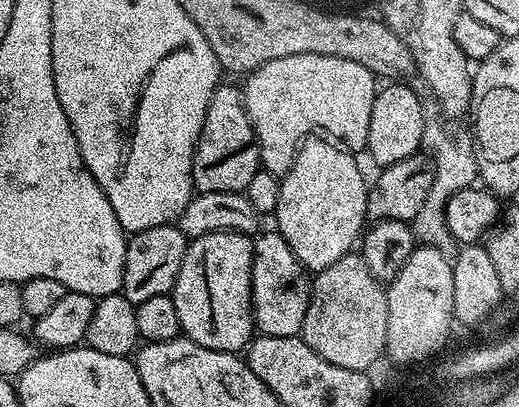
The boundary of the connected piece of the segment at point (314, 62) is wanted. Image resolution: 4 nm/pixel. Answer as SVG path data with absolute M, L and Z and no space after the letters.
M302 53L264 63L263 66L258 66L245 74L244 81L246 85L241 86L242 102L254 128L254 137L258 141L258 159L261 168L268 170L272 175L280 179L286 176L302 142L311 135L317 134L314 133L317 129L322 132L319 134L329 135L347 150L365 150L368 123L372 119L372 103L376 92L376 78L368 71L368 67L360 63L352 63L352 59L336 59L328 55Z

